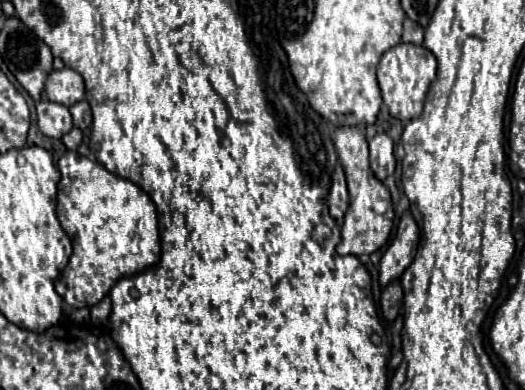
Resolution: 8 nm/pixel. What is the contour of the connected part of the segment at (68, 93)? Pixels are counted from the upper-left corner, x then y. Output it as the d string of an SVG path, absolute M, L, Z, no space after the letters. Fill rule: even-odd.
M70 68L52 70L46 78L44 94L52 102L58 102L62 106L72 106L84 100L84 80L78 72Z

